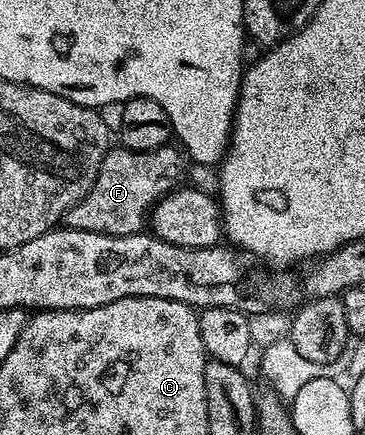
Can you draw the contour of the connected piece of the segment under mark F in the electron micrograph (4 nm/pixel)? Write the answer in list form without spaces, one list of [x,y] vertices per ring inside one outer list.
[[[172,144],[148,150],[145,154],[123,148],[109,149],[90,192],[86,192],[86,196],[68,210],[67,225],[74,230],[110,236],[141,233],[154,207],[163,202],[172,191],[179,190],[185,181],[184,162],[186,163],[185,155]]]

